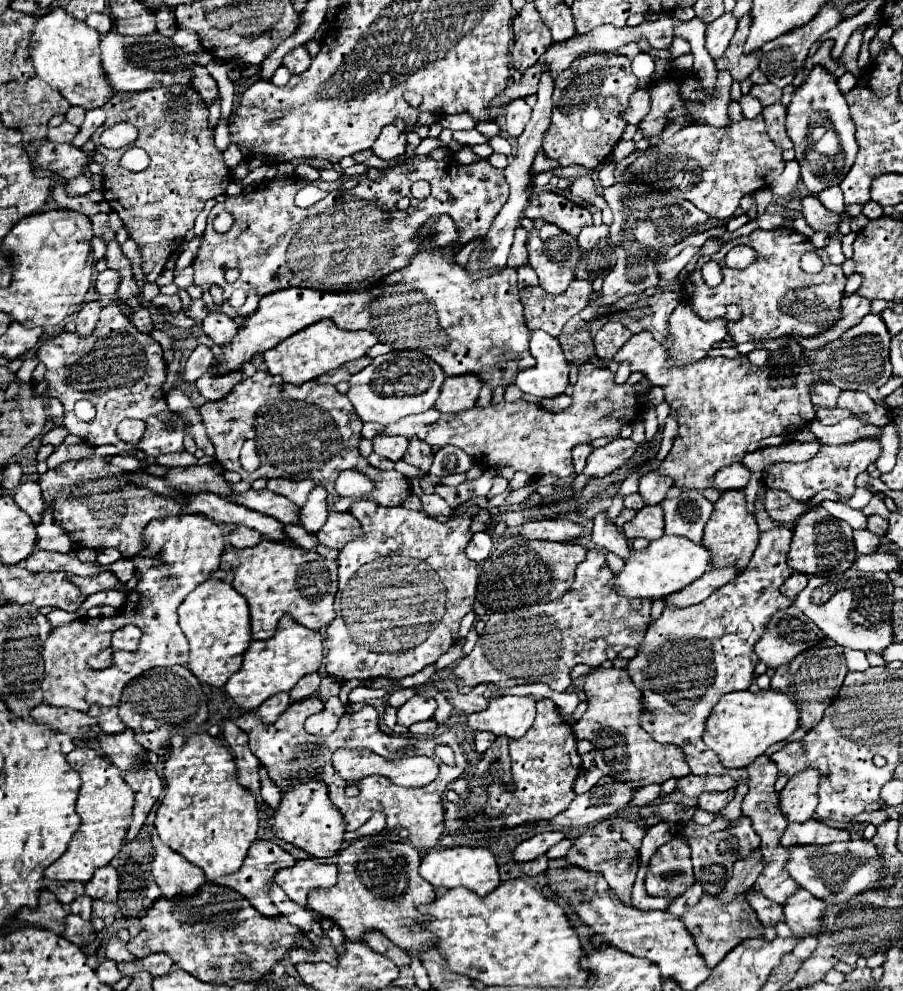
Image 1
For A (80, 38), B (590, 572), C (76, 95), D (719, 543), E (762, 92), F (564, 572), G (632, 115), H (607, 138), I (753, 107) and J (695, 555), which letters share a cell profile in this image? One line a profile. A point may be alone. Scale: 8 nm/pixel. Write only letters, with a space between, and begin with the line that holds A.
A C
B
D
E
F
G
H
I
J

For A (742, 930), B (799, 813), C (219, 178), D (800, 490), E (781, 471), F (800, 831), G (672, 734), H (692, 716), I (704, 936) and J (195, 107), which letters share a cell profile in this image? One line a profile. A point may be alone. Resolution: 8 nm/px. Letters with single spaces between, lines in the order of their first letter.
A I
B
C J
D E
F
G H

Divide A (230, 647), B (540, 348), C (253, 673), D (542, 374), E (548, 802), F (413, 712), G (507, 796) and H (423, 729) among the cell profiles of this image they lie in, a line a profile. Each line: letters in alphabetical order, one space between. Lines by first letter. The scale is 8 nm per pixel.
A
B D
C
E G
F
H

